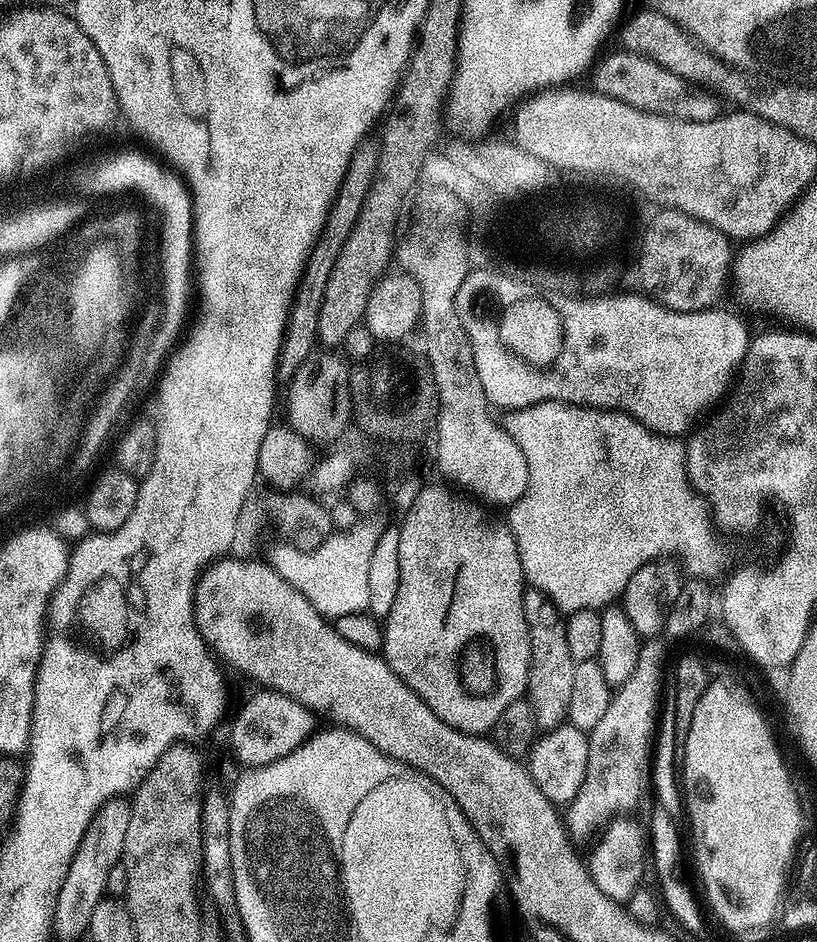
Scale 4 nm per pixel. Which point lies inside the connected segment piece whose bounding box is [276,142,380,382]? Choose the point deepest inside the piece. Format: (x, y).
(301, 334)

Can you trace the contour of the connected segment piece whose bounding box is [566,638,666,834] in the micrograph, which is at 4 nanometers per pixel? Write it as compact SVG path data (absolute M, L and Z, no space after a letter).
M648 638L641 643L634 672L613 691L610 706L606 706L606 714L602 714L598 726L594 726L591 732L587 733L586 778L578 794L566 808L566 827L569 833L595 833L613 814L631 813L628 811L639 802L644 787L649 787L658 709L662 704L660 683L666 680L666 672L664 676L663 670L660 669L664 664L662 641L660 638Z

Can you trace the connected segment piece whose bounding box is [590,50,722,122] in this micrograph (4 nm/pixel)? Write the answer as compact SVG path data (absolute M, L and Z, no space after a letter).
M623 50L615 51L609 56L601 55L590 72L591 87L601 92L606 98L626 102L643 112L670 116L674 120L710 122L715 116L721 115L722 108L716 105L715 95L712 97L702 92L701 87L693 86L678 74L658 66L658 62L650 62L650 58L642 58L638 54L630 54Z

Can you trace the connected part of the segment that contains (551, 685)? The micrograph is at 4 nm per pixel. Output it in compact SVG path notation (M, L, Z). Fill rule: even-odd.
M525 587L522 598L522 610L530 638L532 661L528 667L528 691L526 699L532 703L536 715L536 727L540 730L558 728L565 723L570 710L570 693L574 683L574 670L577 661L570 658L570 649L566 643L566 616L542 590Z

